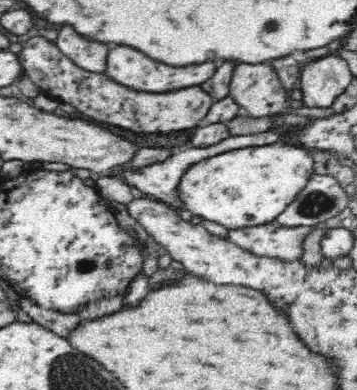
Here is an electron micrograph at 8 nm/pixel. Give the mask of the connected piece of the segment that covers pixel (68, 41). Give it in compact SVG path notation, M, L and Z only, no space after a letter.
M65 25L61 27L61 31L57 31L55 44L60 53L77 67L91 73L104 73L109 49L103 43L84 38Z

